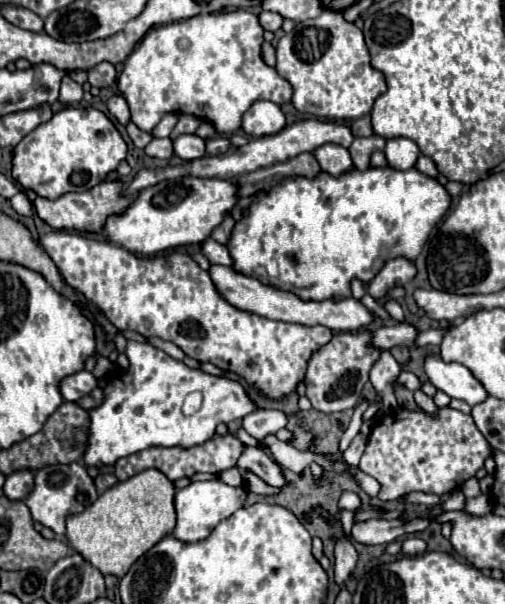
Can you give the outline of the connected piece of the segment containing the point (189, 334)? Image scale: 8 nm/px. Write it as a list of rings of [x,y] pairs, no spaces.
[[[48,232],[40,236],[40,246],[50,254],[68,286],[80,290],[88,300],[102,308],[106,318],[118,330],[134,330],[142,336],[156,336],[168,342],[172,340],[186,352],[186,356],[198,362],[212,362],[218,368],[244,376],[248,384],[260,388],[270,398],[280,398],[284,394],[296,392],[296,384],[306,374],[306,362],[310,354],[332,338],[332,332],[322,326],[286,324],[254,316],[252,312],[238,312],[238,308],[222,300],[222,294],[214,288],[214,282],[210,280],[210,274],[184,252],[136,256],[116,244],[108,244],[102,240],[94,240],[92,236],[74,232]]]

